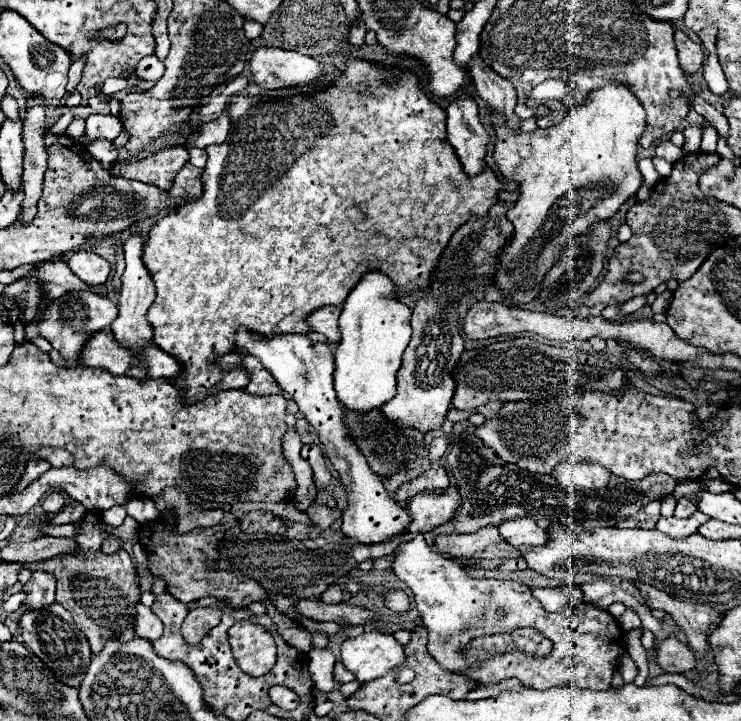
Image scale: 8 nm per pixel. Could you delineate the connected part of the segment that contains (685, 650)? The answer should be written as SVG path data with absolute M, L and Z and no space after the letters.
M674 634L658 640L656 644L656 664L670 674L684 674L688 670L696 670L696 660L692 650L682 644Z

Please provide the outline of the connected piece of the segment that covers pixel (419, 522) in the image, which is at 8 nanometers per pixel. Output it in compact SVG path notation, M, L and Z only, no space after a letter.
M454 488L440 492L420 492L408 502L408 514L412 518L410 528L402 534L404 540L412 540L416 534L430 532L446 522L450 522L460 508L460 494Z

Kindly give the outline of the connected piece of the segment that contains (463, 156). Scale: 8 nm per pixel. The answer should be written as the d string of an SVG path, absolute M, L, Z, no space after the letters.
M464 92L458 100L454 100L448 110L448 142L454 146L462 168L468 176L476 176L486 168L484 156L488 150L490 136L486 128L478 120L476 102Z

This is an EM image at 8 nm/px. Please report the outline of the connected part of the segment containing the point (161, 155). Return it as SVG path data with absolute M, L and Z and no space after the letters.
M182 146L164 148L154 152L152 158L144 158L144 176L146 184L154 184L161 190L170 190L178 170L188 162L188 152Z

